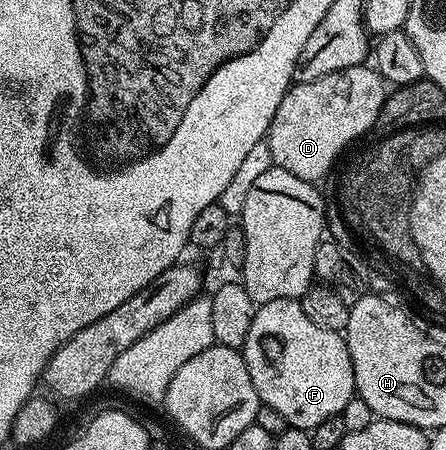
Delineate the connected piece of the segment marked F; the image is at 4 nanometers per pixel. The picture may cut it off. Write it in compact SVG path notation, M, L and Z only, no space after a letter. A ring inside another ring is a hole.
M278 299L258 304L241 354L249 369L249 377L253 377L253 389L257 389L260 404L281 413L289 427L311 432L329 417L342 415L345 405L356 398L353 361L349 357L346 338L340 332L313 325L313 321L305 317L305 309L298 299Z

